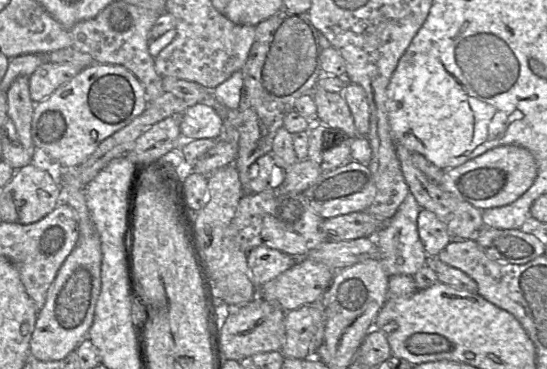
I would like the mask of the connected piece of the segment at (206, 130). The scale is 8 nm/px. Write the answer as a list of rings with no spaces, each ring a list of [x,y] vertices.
[[[206,104],[190,106],[180,116],[181,136],[185,140],[219,139],[223,130],[223,119]]]

